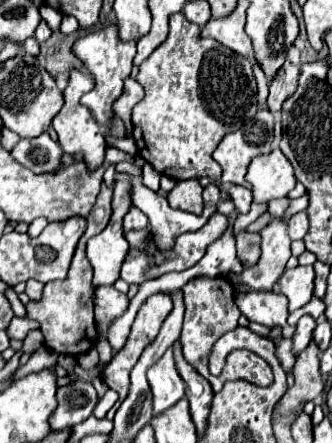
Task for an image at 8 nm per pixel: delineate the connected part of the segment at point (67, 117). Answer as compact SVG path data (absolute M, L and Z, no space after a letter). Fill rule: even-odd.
M71 71L71 79L69 79L69 85L67 89L63 91L63 107L61 111L53 117L53 129L57 131L57 143L61 145L61 149L65 153L71 153L71 155L81 155L85 165L89 167L89 171L95 171L97 167L101 167L103 159L105 159L105 139L103 139L103 129L101 125L91 117L89 109L83 107L79 103L81 95L91 91L93 89L93 77L87 75L87 73L79 73L79 71Z

